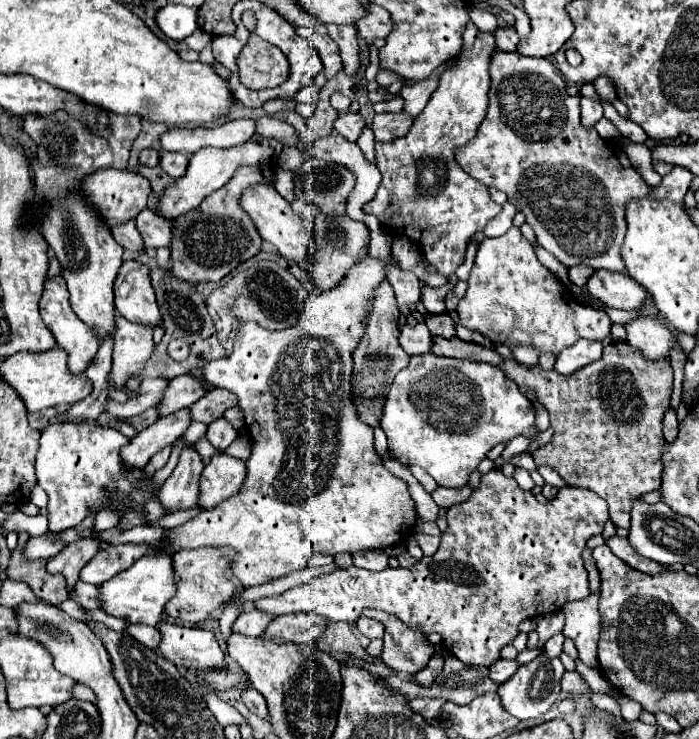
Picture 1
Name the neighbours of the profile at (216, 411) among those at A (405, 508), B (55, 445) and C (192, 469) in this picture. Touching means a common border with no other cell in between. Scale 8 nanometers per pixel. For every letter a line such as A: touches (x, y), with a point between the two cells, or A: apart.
A: touches (228, 390)
B: apart
C: apart

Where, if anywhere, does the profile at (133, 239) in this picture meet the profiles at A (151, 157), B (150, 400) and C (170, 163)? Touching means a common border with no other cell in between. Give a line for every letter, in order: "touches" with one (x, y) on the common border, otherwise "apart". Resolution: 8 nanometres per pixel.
A: apart
B: apart
C: apart

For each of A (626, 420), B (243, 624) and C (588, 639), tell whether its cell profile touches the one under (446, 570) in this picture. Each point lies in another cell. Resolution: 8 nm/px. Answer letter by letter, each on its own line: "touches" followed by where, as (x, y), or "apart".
A: touches (593, 493)
B: touches (265, 611)
C: touches (576, 600)

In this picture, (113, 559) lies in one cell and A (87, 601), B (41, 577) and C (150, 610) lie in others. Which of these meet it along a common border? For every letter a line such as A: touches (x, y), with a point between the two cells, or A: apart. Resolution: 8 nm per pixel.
A: touches (89, 583)
B: apart
C: touches (124, 569)

